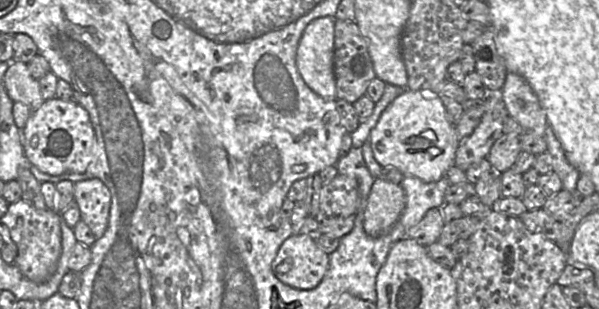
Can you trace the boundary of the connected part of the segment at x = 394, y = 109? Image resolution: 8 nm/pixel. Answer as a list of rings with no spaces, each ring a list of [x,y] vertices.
[[[405,89],[383,111],[372,129],[369,142],[375,160],[382,166],[393,166],[405,176],[424,182],[437,182],[455,165],[460,139],[455,125],[446,118],[446,106],[436,94]]]

